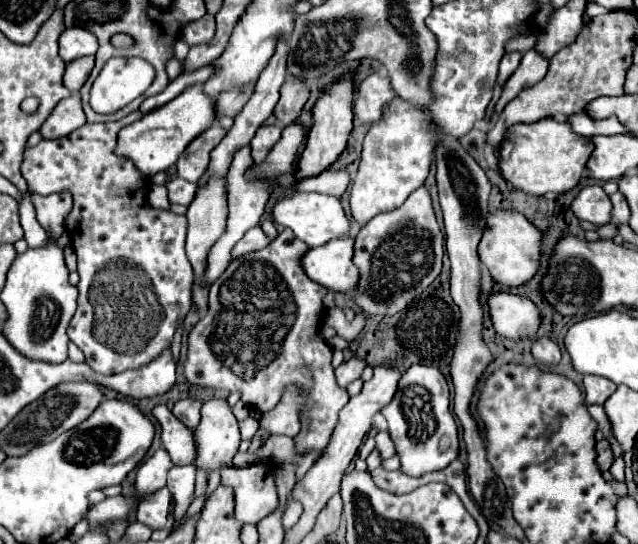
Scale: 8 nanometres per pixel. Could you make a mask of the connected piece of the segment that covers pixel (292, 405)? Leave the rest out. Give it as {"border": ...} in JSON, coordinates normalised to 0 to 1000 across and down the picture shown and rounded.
{"border":[[[453,711],[444,726],[444,733],[437,737],[437,744],[422,756],[412,759],[406,778],[409,789],[418,789],[422,796],[440,796],[440,800],[453,800],[462,803],[472,789],[472,748],[475,748],[475,730],[462,711]]]}

